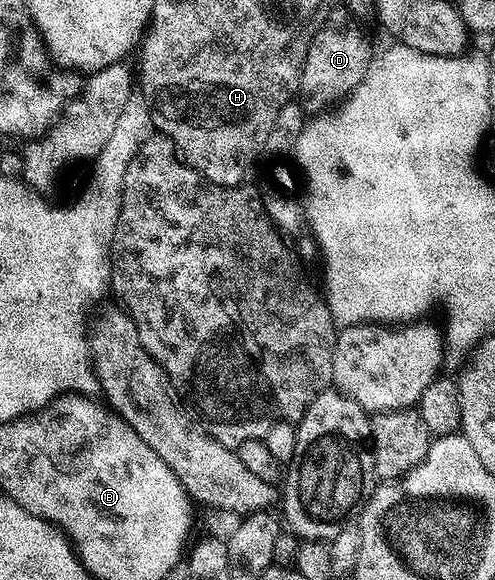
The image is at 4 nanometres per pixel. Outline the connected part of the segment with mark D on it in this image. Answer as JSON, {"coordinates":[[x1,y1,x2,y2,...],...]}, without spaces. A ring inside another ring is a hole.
{"coordinates":[[330,22,320,27,307,49,307,61,303,65,301,74,300,98,305,98,304,106,310,107,313,113,321,113,332,103,340,104,348,100,355,88,363,81,371,62,369,43,365,35,353,23],[322,110,322,111,321,111]]}

